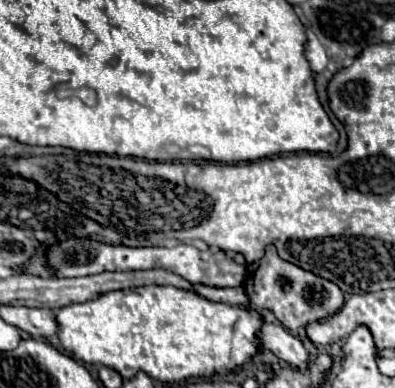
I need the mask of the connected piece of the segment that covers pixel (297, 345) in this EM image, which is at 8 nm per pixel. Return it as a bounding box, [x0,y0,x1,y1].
[261,322,311,368]

